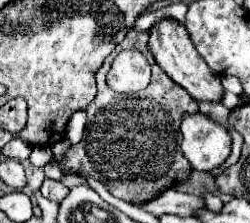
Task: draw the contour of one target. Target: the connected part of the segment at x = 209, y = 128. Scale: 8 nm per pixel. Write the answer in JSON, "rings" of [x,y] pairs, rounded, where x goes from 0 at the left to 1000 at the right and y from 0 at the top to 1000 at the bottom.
{"rings":[[[788,507],[732,525],[724,596],[724,677],[772,758],[836,776],[908,722],[924,686],[924,605],[900,570]]]}

